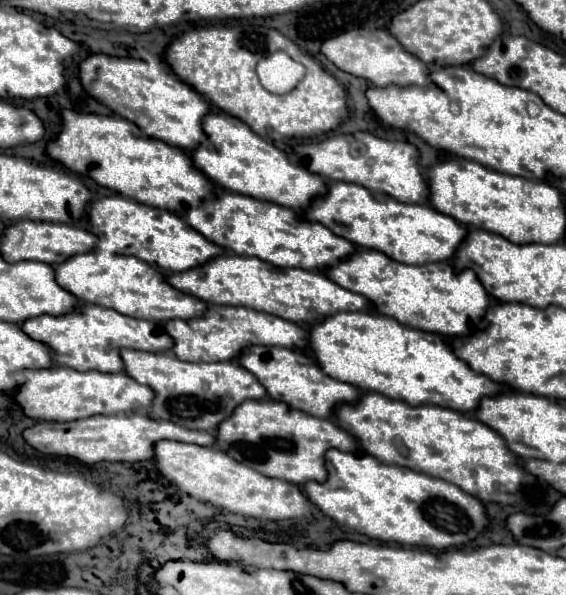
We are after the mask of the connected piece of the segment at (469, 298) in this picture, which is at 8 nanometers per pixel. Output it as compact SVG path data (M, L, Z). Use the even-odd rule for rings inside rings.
M357 249L337 265L327 267L325 273L331 281L371 301L375 313L383 313L401 321L405 327L421 329L427 333L441 333L447 337L469 335L471 321L479 327L479 321L489 307L489 295L485 293L477 275L471 269L465 269L457 275L447 261L405 265L389 259L379 251Z

